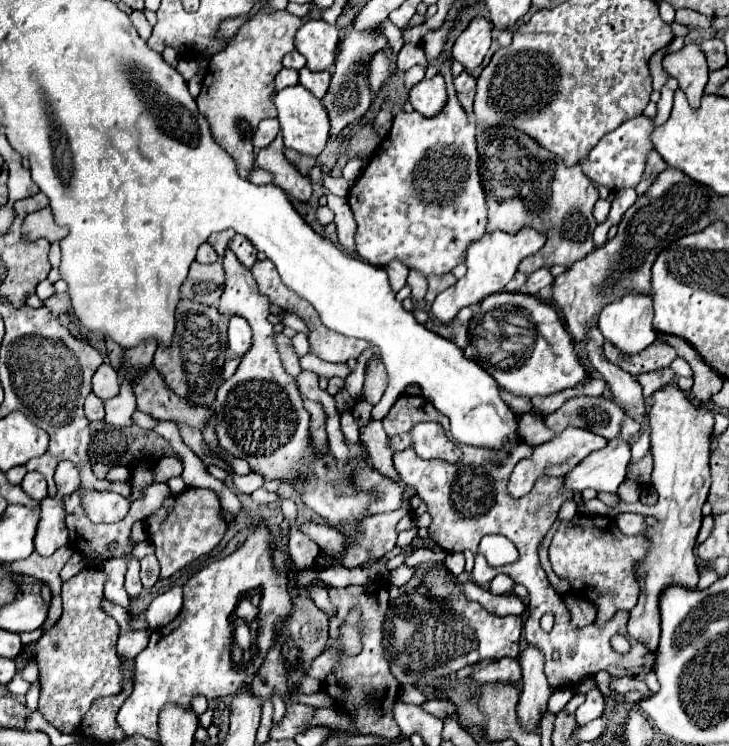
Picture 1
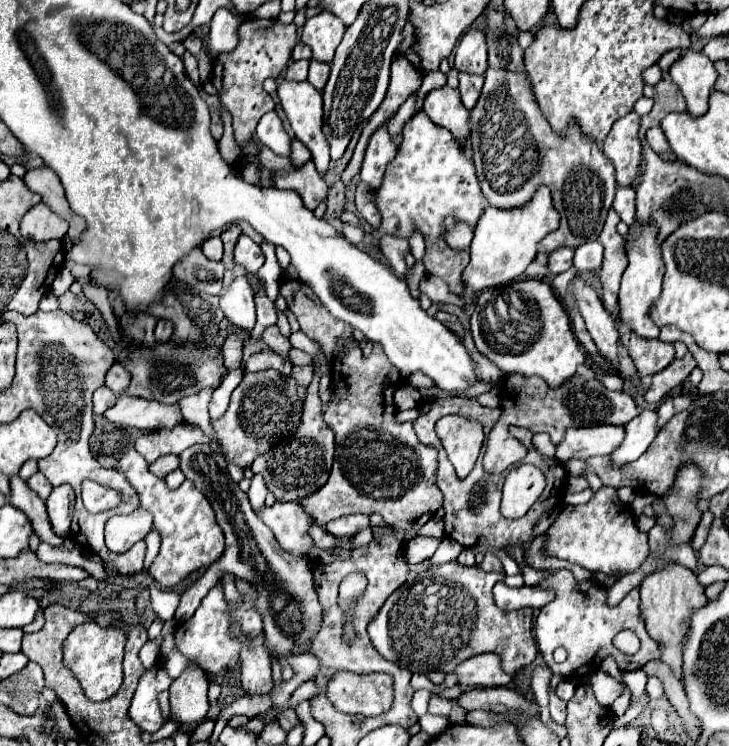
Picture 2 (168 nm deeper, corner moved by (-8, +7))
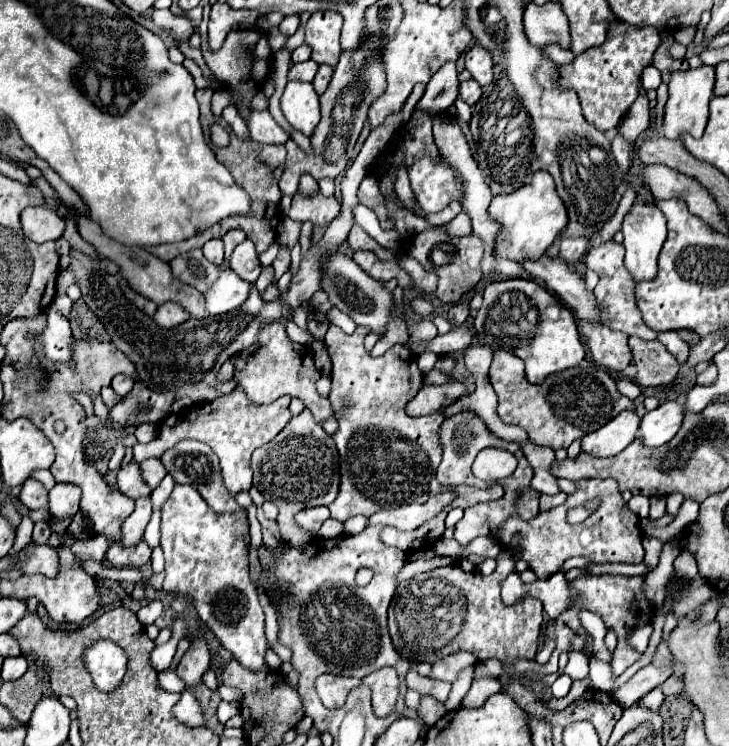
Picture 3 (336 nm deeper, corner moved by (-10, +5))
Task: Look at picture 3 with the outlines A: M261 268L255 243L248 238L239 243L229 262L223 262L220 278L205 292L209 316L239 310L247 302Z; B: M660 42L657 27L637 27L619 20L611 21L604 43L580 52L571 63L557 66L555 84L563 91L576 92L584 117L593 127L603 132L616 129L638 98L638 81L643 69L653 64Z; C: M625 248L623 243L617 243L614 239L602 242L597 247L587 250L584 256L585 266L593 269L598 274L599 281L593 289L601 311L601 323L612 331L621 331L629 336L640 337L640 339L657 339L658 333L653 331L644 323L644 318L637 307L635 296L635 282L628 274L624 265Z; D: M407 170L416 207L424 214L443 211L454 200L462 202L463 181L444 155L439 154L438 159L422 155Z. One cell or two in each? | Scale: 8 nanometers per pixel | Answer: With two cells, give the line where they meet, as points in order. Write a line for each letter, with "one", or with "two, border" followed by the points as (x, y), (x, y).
A: two, border (228, 263), (241, 278), (252, 284)
B: one
C: one
D: one

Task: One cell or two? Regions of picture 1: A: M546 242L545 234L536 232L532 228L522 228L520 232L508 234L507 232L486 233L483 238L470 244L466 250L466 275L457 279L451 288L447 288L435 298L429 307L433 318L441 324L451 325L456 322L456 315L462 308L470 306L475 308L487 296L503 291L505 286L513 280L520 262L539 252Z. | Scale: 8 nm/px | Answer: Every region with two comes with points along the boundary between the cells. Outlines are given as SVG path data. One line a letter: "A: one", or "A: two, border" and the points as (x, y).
A: one

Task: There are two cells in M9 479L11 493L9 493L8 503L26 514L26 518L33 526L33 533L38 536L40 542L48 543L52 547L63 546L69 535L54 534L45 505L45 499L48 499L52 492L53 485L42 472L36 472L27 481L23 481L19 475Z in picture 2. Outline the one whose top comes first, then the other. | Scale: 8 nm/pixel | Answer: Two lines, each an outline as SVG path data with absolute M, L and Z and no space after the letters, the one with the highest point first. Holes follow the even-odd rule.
M36 472L34 475L30 476L30 479L28 479L26 483L28 488L34 491L42 500L48 499L53 489L53 485L50 484L42 472Z
M19 475L9 479L11 493L9 493L8 503L26 514L26 518L29 519L30 524L33 526L33 533L38 536L40 542L48 543L52 547L63 546L69 535L58 536L54 534L45 500L40 499L34 491L31 491L26 481L23 481Z

